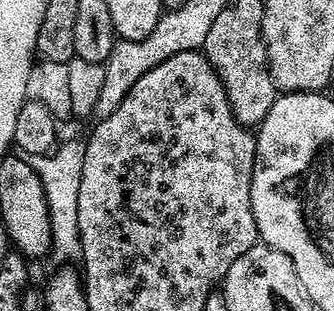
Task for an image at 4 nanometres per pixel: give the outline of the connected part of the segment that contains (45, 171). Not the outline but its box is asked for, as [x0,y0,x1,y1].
[18,138,86,264]

